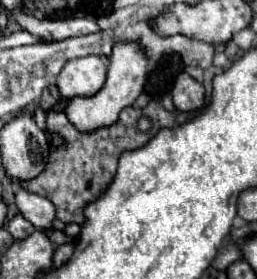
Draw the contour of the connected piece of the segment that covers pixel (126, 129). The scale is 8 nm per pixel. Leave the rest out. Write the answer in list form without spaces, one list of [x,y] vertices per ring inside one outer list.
[[[152,100],[148,106],[146,106],[146,114],[150,116],[152,120],[152,130],[148,134],[142,134],[136,130],[136,122],[138,118],[142,116],[142,110],[134,110],[134,108],[124,108],[120,120],[108,128],[100,128],[92,134],[80,134],[70,122],[68,118],[64,116],[64,112],[46,112],[46,122],[48,122],[48,128],[52,132],[60,132],[66,140],[66,144],[58,150],[52,148],[52,154],[50,154],[50,160],[48,160],[48,166],[46,170],[30,180],[30,182],[22,182],[22,188],[26,188],[28,192],[34,192],[34,194],[40,194],[40,196],[46,196],[46,198],[52,198],[52,202],[56,204],[56,214],[62,222],[70,224],[70,222],[76,222],[76,224],[84,224],[86,216],[84,216],[84,208],[86,204],[94,202],[96,198],[104,196],[112,178],[116,176],[116,166],[118,166],[118,158],[122,152],[126,150],[138,150],[142,148],[158,130],[162,128],[174,128],[176,126],[176,118],[172,112],[164,110],[160,102]]]

